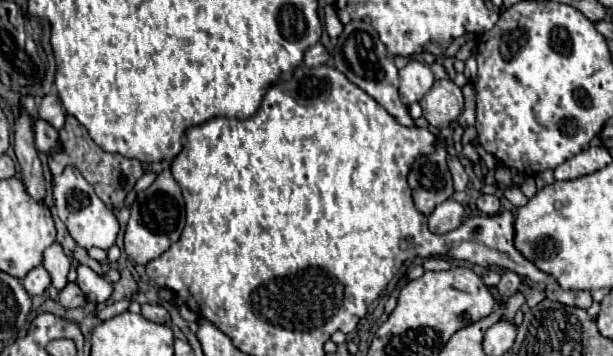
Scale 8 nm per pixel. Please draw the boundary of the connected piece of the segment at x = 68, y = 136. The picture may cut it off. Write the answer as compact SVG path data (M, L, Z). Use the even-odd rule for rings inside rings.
M72 115L66 117L64 127L58 131L60 133L60 143L62 143L62 151L56 155L48 157L48 165L52 175L60 175L64 171L66 165L74 165L80 169L80 173L84 175L84 179L96 189L98 197L110 207L110 209L120 209L124 197L134 189L136 181L142 177L142 163L138 159L128 159L122 157L118 153L106 153L104 149L100 149L88 135L86 127L82 127Z

